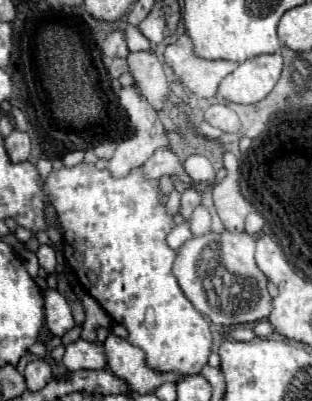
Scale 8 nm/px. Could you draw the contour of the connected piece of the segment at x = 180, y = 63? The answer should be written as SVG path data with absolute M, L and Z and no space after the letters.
M187 34L165 50L165 62L173 68L175 76L199 98L215 98L221 80L237 68L227 60L205 60L193 52L193 42Z

